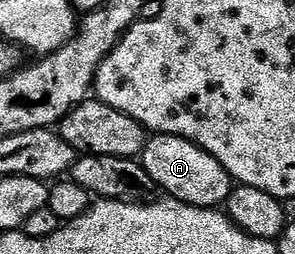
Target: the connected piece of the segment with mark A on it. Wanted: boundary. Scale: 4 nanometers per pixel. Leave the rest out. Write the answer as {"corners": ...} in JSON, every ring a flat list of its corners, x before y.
{"corners":[[157,133,149,136,144,143,142,164,153,186,164,192,161,194,194,207,216,209,223,206,234,188,232,176,225,171,222,163,218,163,218,159,214,159,214,155,199,149,192,141,174,135]]}

